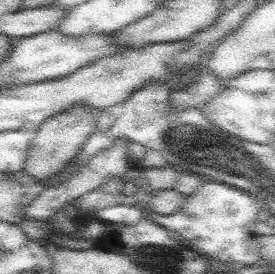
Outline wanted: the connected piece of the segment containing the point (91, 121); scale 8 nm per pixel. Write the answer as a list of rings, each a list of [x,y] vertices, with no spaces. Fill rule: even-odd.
[[[80,104],[67,112],[42,122],[42,125],[32,134],[28,157],[24,170],[29,180],[43,181],[52,174],[62,172],[64,168],[78,155],[88,138],[97,130],[97,120],[94,112],[86,105]]]

